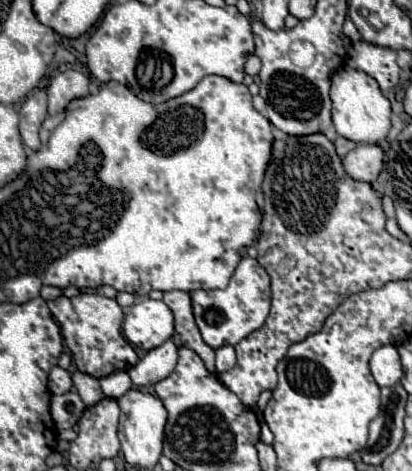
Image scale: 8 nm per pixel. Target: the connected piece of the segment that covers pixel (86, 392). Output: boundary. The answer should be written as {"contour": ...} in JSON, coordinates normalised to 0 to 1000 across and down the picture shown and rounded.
{"contour":[[[180,790],[175,811],[180,811],[180,820],[184,820],[184,828],[189,828],[189,837],[194,837],[194,845],[199,845],[199,854],[209,862],[228,862],[228,858],[238,858],[248,849],[252,837],[243,828],[238,803],[214,798],[204,790]]]}

